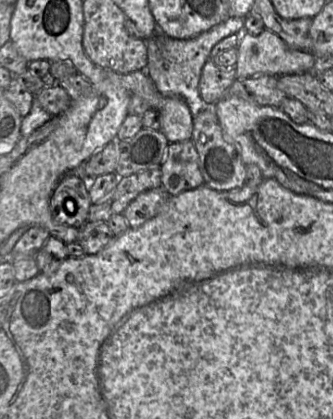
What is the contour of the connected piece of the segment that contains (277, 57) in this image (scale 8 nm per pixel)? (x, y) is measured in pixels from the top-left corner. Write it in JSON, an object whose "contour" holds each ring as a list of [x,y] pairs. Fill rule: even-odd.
{"contour":[[[266,28],[257,36],[249,33],[243,34],[237,50],[238,59],[235,69],[236,79],[239,80],[259,74],[282,76],[311,72],[316,58],[311,52],[290,48],[281,37]]]}

